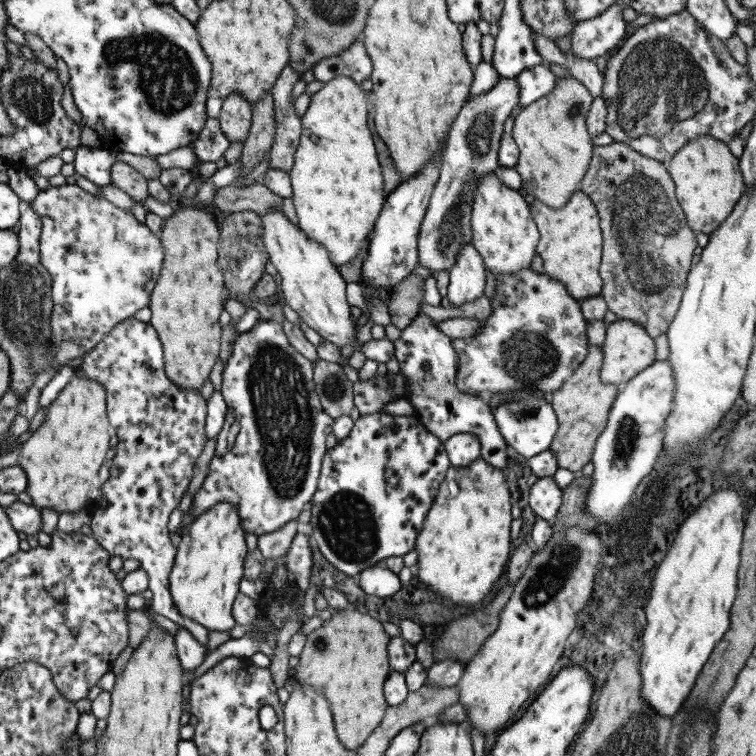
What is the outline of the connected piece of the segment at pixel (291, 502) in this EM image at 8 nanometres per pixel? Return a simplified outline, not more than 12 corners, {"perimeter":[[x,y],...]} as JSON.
{"perimeter":[[259,318],[223,368],[228,413],[194,516],[245,532],[311,502],[334,419],[313,362]]}

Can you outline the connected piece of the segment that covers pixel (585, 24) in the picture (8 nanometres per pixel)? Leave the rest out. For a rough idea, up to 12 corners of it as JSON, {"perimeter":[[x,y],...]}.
{"perimeter":[[619,1],[601,15],[577,22],[572,52],[595,61],[626,36]]}

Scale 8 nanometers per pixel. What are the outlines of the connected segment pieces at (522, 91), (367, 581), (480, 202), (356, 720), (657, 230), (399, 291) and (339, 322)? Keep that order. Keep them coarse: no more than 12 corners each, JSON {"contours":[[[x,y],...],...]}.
{"contours":[[[546,63],[515,76],[519,105],[546,96],[557,78]],[[382,564],[357,575],[366,594],[386,598],[401,589],[398,575]],[[499,170],[475,186],[474,248],[495,276],[531,268],[540,233]],[[354,608],[306,635],[295,680],[352,751],[389,704],[391,638]],[[596,145],[601,297],[652,340],[698,246],[666,164]],[[412,273],[393,288],[392,326],[404,331],[424,302],[422,280]],[[284,215],[262,242],[284,304],[340,348],[358,327],[328,251]]]}

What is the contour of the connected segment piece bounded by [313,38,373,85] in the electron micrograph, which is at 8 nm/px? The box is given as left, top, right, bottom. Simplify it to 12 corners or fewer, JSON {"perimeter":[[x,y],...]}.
{"perimeter":[[361,38],[314,67],[315,80],[350,77],[359,85],[373,65]]}

